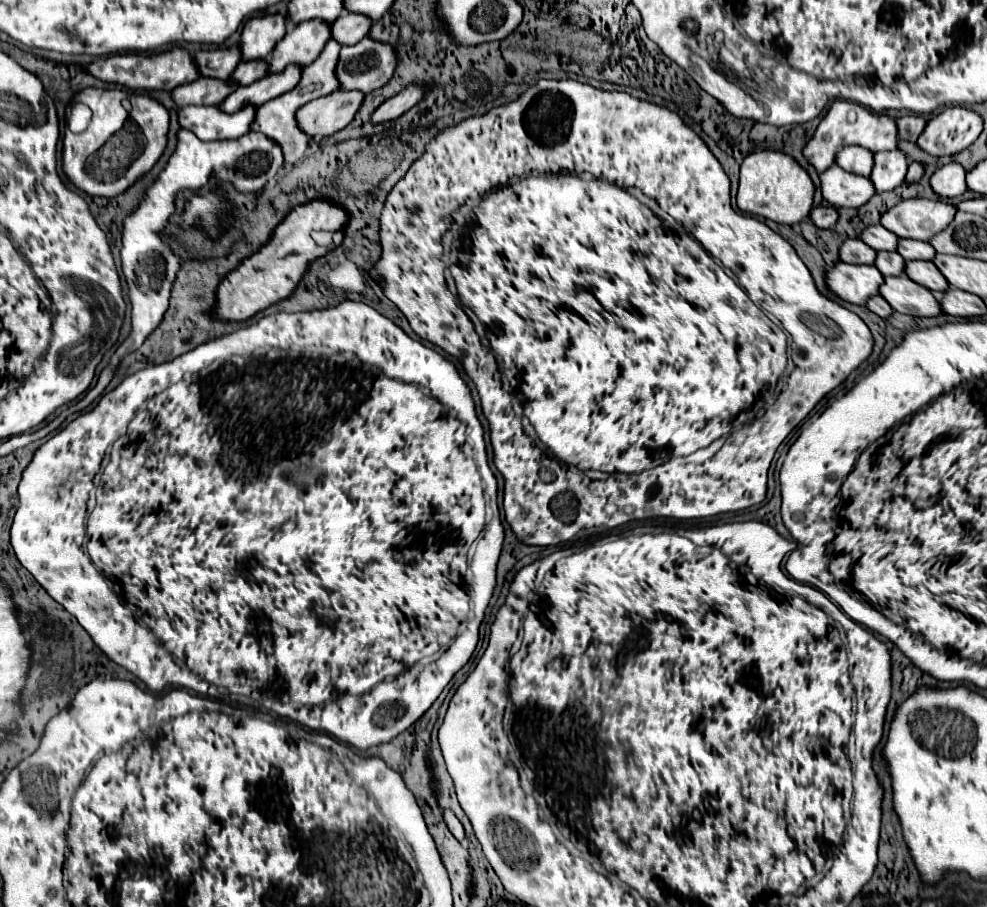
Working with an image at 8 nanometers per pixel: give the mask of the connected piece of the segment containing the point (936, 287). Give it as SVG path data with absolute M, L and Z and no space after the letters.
M908 261L906 275L914 283L918 283L934 293L944 293L948 289L948 281L944 279L942 273L938 273L938 269L936 269L936 265L932 265L932 261Z

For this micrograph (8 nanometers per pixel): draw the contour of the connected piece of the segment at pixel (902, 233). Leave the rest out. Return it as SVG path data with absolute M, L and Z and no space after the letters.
M908 199L888 209L880 225L898 235L900 239L930 241L936 233L946 229L956 215L956 207L930 199Z

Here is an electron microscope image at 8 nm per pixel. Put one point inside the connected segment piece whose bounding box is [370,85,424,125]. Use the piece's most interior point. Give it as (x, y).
(395, 106)

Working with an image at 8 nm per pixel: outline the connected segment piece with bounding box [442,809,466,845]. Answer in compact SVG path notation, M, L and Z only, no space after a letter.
M444 809L442 811L442 815L444 815L444 823L446 823L446 827L448 827L448 831L452 831L452 835L462 843L462 845L466 845L466 837L464 837L464 829L462 829L462 823L458 821L458 817L450 811L450 809Z

